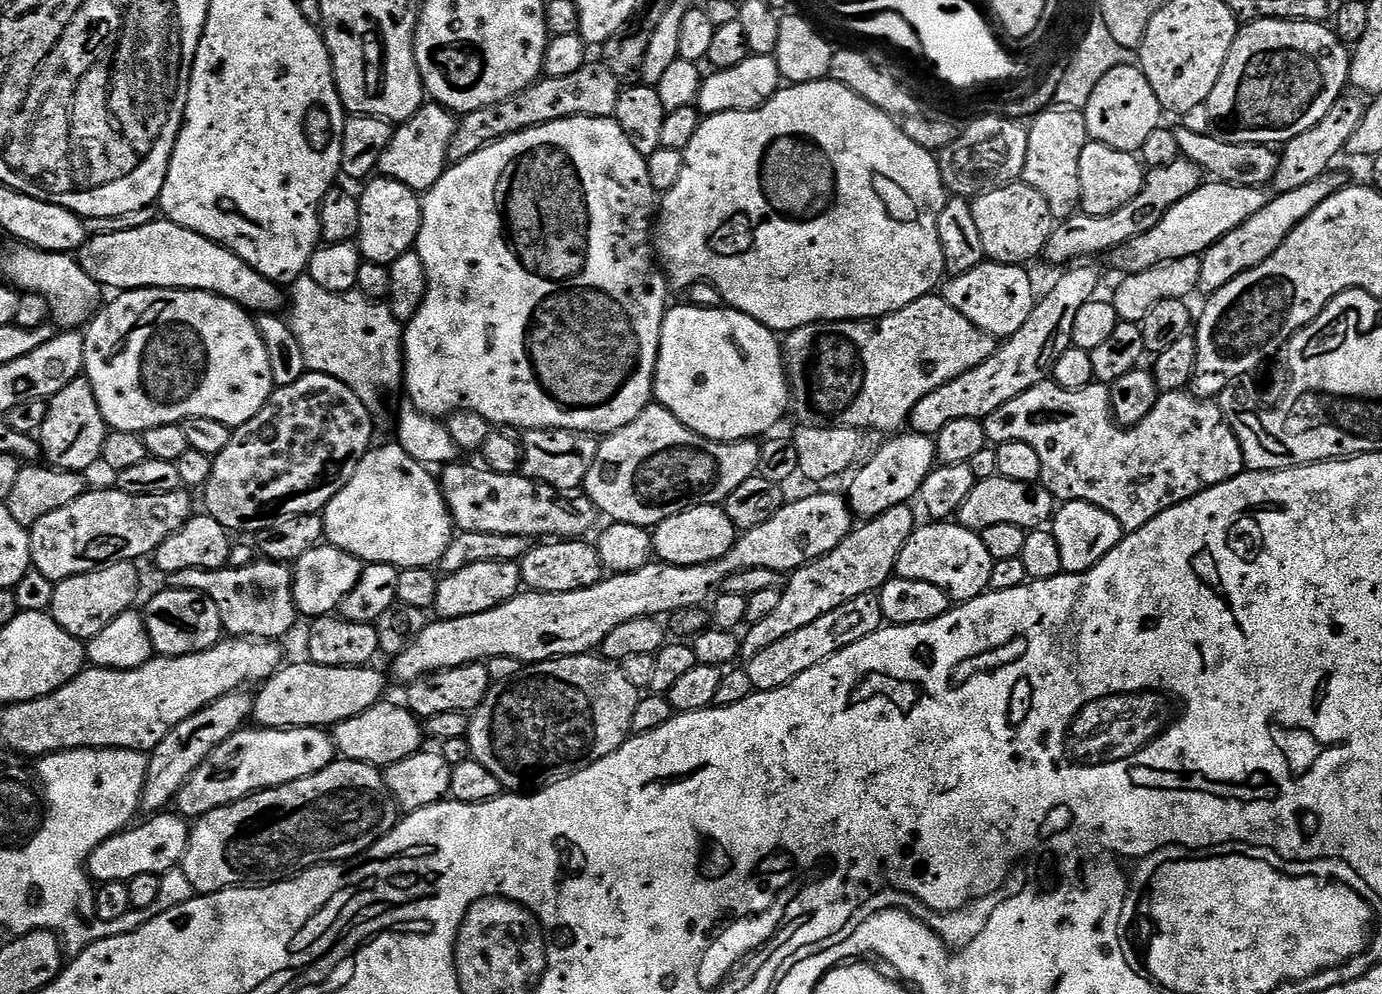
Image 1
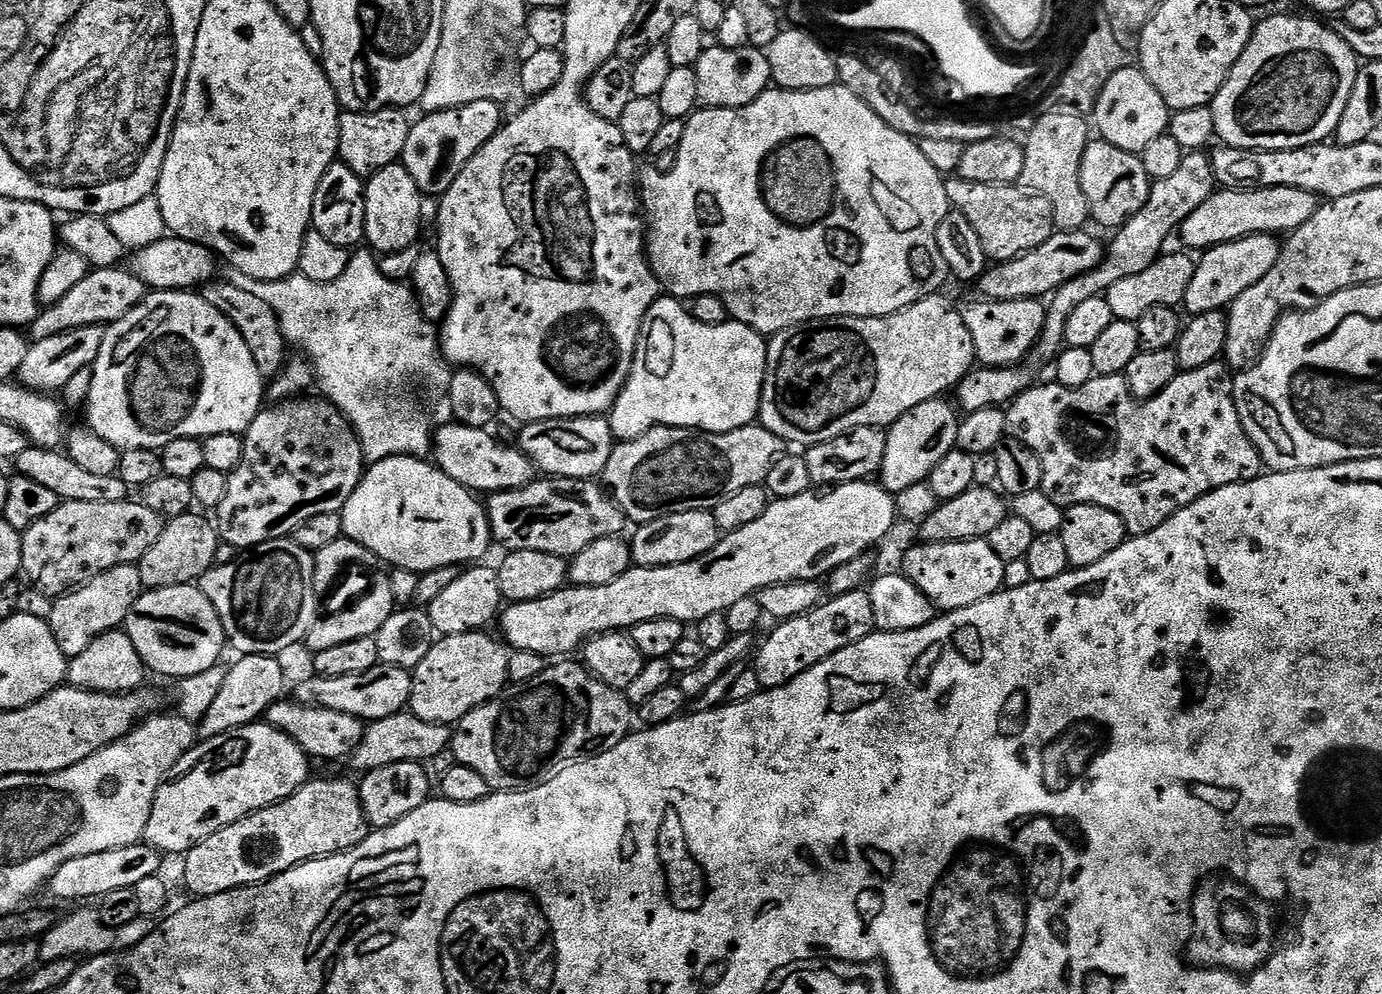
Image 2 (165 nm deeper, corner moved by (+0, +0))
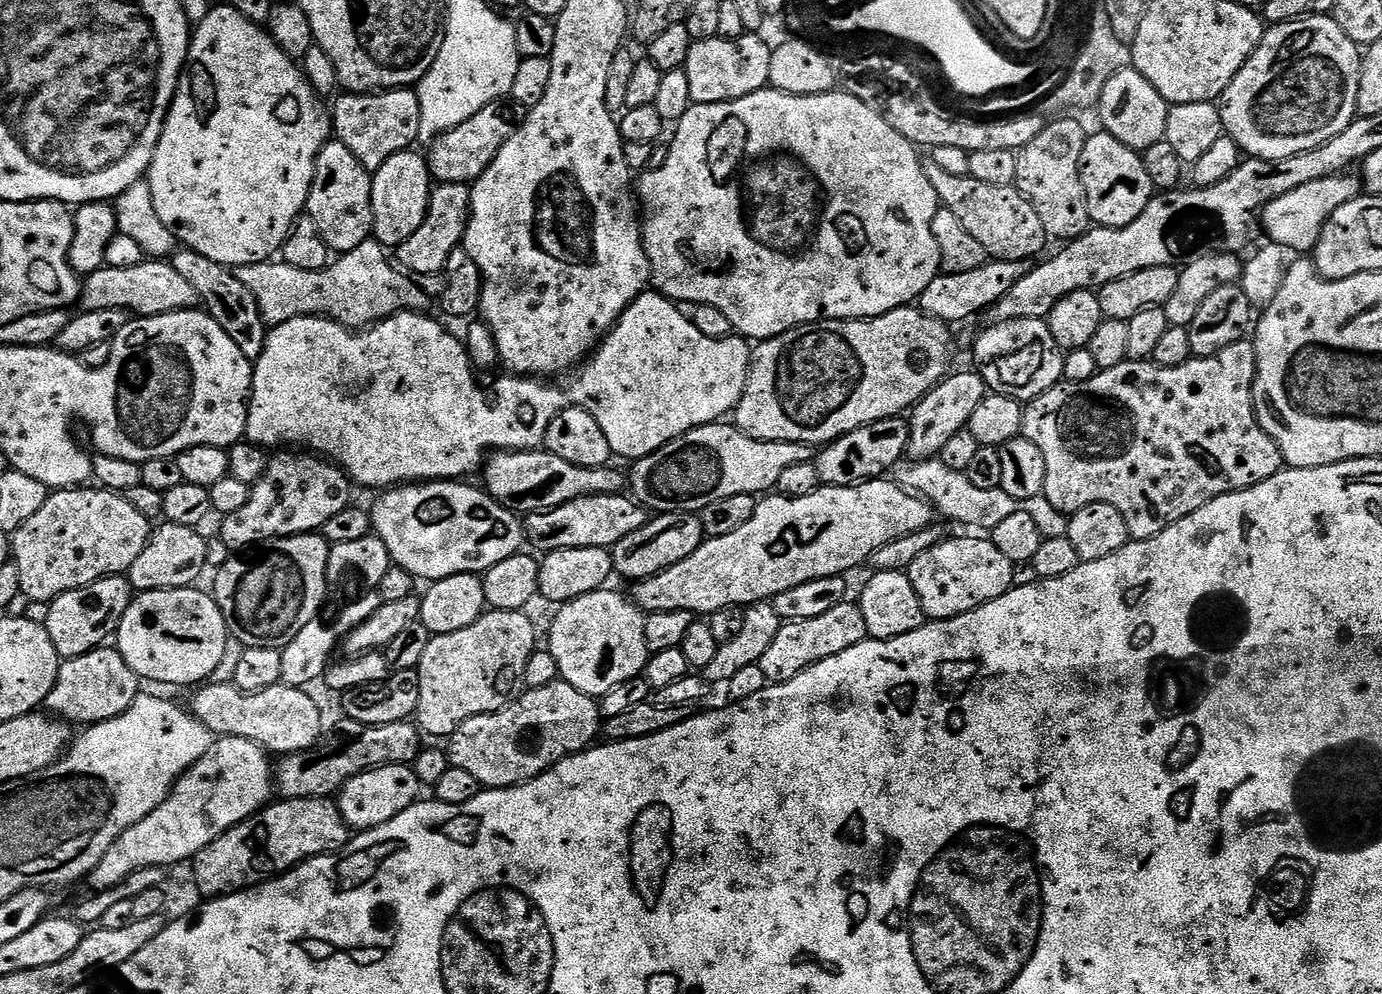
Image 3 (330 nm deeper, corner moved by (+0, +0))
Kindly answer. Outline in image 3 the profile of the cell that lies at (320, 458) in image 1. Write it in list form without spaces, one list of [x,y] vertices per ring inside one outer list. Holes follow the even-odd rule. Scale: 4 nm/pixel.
[[[280,450],[269,459],[266,466],[266,474],[258,478],[258,482],[251,485],[252,493],[242,506],[242,510],[234,510],[234,514],[223,517],[224,524],[218,532],[218,538],[226,542],[226,546],[233,550],[248,550],[253,546],[259,546],[269,540],[283,540],[289,536],[302,536],[315,533],[323,529],[334,514],[338,514],[343,508],[349,507],[352,496],[353,481],[347,472],[335,463],[321,458],[316,454],[309,454],[304,450]]]

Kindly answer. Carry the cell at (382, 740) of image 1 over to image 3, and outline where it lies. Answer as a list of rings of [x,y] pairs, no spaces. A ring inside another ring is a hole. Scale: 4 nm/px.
[[[205,682],[199,685],[193,692],[196,693],[192,696],[190,711],[198,722],[202,722],[202,726],[206,726],[212,731],[213,737],[233,736],[234,738],[246,738],[269,754],[277,752],[277,757],[280,758],[313,748],[322,739],[322,733],[320,733],[322,721],[319,707],[314,704],[313,699],[309,697],[303,688],[295,688],[281,682],[270,686],[266,690],[244,692],[237,684],[213,684]]]

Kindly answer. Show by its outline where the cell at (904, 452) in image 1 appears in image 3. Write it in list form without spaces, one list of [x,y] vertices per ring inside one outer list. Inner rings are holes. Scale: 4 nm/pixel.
[[[953,371],[951,375],[940,381],[935,388],[931,388],[926,395],[911,409],[908,420],[908,451],[907,455],[915,461],[931,460],[939,457],[942,446],[953,434],[958,434],[968,423],[970,414],[978,410],[978,402],[982,402],[989,395],[988,387],[979,372]]]

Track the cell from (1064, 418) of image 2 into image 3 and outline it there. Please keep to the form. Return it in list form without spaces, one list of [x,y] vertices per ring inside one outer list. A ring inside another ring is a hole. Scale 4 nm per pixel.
[[[1245,338],[1226,346],[1226,350],[1222,350],[1218,354],[1193,358],[1182,366],[1164,368],[1160,364],[1154,364],[1148,360],[1128,359],[1125,364],[1119,364],[1105,372],[1097,371],[1096,376],[1090,378],[1090,382],[1078,382],[1077,384],[1061,382],[1054,385],[1050,390],[1046,390],[1042,395],[1036,396],[1024,404],[1022,435],[1030,442],[1034,442],[1034,446],[1038,446],[1038,450],[1042,450],[1042,458],[1046,458],[1046,482],[1043,496],[1049,500],[1054,509],[1065,514],[1077,512],[1082,510],[1082,506],[1091,504],[1114,506],[1114,510],[1118,510],[1118,514],[1122,514],[1122,518],[1126,518],[1129,537],[1132,540],[1145,540],[1162,534],[1162,530],[1166,530],[1170,526],[1174,526],[1174,522],[1194,514],[1194,510],[1206,506],[1206,502],[1210,502],[1214,498],[1231,492],[1241,492],[1247,488],[1253,488],[1256,484],[1261,484],[1266,478],[1281,472],[1285,467],[1285,462],[1274,438],[1270,438],[1270,434],[1266,434],[1266,430],[1262,430],[1262,426],[1256,420],[1254,394],[1252,393],[1255,377],[1256,346],[1251,339]]]

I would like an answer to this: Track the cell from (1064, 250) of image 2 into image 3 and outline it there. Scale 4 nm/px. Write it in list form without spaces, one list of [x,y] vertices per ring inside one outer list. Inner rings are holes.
[[[993,260],[978,266],[978,270],[969,270],[966,274],[941,274],[922,290],[918,307],[927,316],[943,320],[949,326],[960,324],[979,312],[987,313],[1007,292],[1027,274],[1030,264],[1027,260]]]

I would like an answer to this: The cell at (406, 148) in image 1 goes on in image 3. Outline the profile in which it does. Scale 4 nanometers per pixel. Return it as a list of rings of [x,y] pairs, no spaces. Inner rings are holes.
[[[508,102],[482,106],[482,110],[474,114],[474,118],[466,118],[462,126],[454,126],[437,136],[426,152],[428,171],[431,172],[433,181],[466,185],[475,182],[484,173],[486,166],[490,166],[494,158],[498,158],[498,150],[502,150],[502,146],[506,146],[506,142],[516,132],[518,115],[516,116],[515,111],[517,109]]]

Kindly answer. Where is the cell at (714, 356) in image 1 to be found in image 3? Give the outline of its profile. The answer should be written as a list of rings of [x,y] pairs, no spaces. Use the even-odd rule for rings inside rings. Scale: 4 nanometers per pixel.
[[[649,290],[645,292],[644,295],[638,297],[637,300],[633,302],[631,306],[622,313],[622,315],[620,315],[619,320],[616,321],[616,325],[612,328],[611,332],[609,332],[608,335],[600,341],[595,351],[589,355],[588,359],[585,360],[583,364],[579,365],[579,367],[575,369],[574,374],[567,377],[567,380],[569,379],[568,384],[560,385],[560,382],[549,382],[544,378],[529,378],[527,376],[517,376],[515,374],[503,374],[504,376],[498,377],[497,380],[494,381],[488,389],[480,388],[479,382],[476,381],[476,375],[478,375],[478,372],[474,367],[471,358],[468,356],[468,349],[465,348],[465,341],[461,339],[459,335],[456,337],[454,333],[447,332],[447,330],[444,329],[443,326],[440,325],[434,317],[432,317],[432,314],[425,314],[423,312],[399,312],[399,314],[396,316],[386,318],[385,320],[379,321],[363,330],[353,330],[347,328],[346,326],[339,324],[339,322],[336,320],[328,320],[324,316],[299,316],[290,322],[282,322],[281,324],[275,325],[275,327],[269,331],[268,337],[266,338],[266,346],[262,350],[262,354],[259,356],[259,358],[254,362],[254,367],[252,370],[252,396],[250,399],[248,399],[248,431],[246,436],[247,439],[251,441],[251,443],[258,444],[265,450],[276,450],[281,446],[299,446],[301,449],[311,450],[313,453],[319,454],[321,457],[327,458],[329,461],[335,462],[337,465],[339,465],[339,467],[343,468],[344,471],[348,473],[349,477],[351,477],[351,479],[355,481],[357,485],[359,485],[359,487],[361,484],[361,486],[364,488],[380,488],[379,490],[387,490],[393,486],[410,484],[413,482],[431,482],[434,480],[459,481],[461,478],[468,478],[468,475],[470,475],[476,467],[477,471],[477,469],[479,469],[481,465],[485,463],[486,457],[493,450],[498,452],[526,452],[530,448],[541,447],[544,442],[544,435],[546,434],[546,430],[550,426],[552,419],[554,419],[558,413],[560,413],[562,410],[566,410],[567,408],[581,408],[582,410],[586,410],[590,413],[590,415],[594,418],[594,422],[598,422],[598,426],[602,426],[602,434],[606,434],[606,442],[610,442],[613,457],[619,458],[619,456],[625,456],[625,458],[628,459],[628,462],[635,462],[641,460],[642,458],[646,458],[650,454],[654,454],[654,450],[658,450],[662,446],[666,446],[666,442],[670,442],[674,438],[678,438],[690,430],[701,428],[707,424],[715,424],[717,422],[723,421],[725,417],[727,417],[724,416],[727,414],[727,412],[728,415],[735,413],[738,402],[746,390],[748,364],[750,361],[752,361],[752,348],[750,347],[749,341],[739,334],[733,334],[731,336],[727,336],[726,338],[722,338],[721,340],[711,340],[710,338],[706,338],[706,334],[702,334],[702,330],[698,330],[698,326],[694,326],[691,319],[689,319],[685,313],[683,316],[683,314],[680,313],[676,308],[679,307],[677,307],[673,301],[669,300],[667,296],[661,296],[655,291]]]

